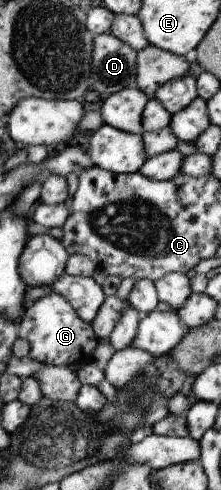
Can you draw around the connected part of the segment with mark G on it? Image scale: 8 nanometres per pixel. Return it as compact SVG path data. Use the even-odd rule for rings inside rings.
M51 290L35 300L32 306L25 307L17 326L17 336L28 341L28 357L43 362L48 367L68 364L82 367L91 362L91 352L98 338L93 333L90 323L80 320L70 303L57 292Z

